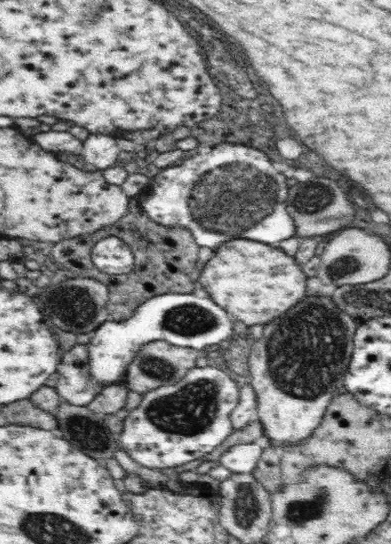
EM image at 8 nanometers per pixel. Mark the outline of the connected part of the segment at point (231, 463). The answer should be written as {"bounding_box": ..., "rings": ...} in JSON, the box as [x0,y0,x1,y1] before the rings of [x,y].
{"bounding_box":[218,442,263,473],"rings":[[[260,442],[239,443],[229,447],[218,460],[231,473],[251,473],[262,452],[263,447]]]}

